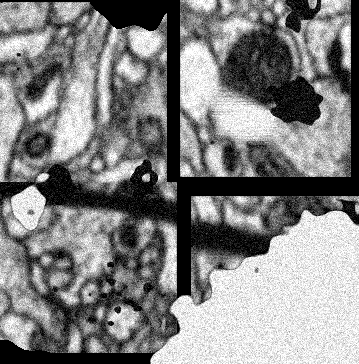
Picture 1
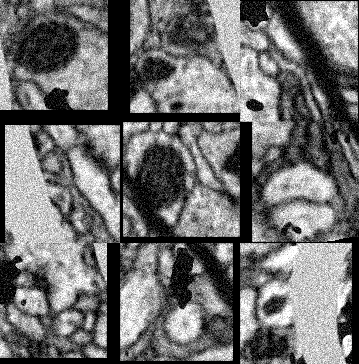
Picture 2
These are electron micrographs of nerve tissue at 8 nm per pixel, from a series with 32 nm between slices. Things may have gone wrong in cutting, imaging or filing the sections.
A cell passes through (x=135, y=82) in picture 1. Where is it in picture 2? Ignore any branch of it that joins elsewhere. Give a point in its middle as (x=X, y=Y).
(x=167, y=262)

